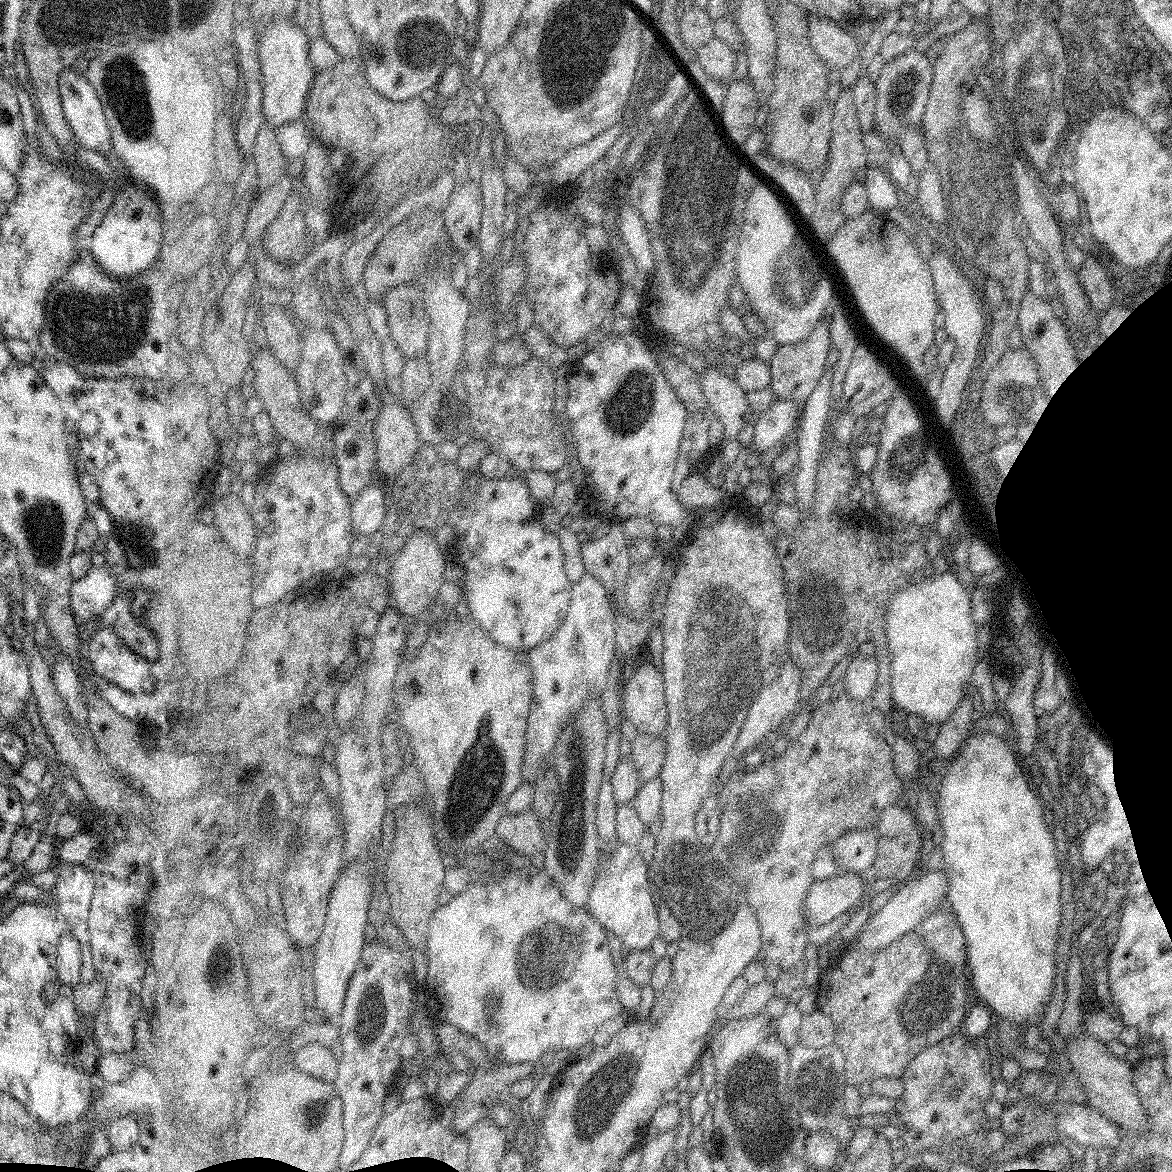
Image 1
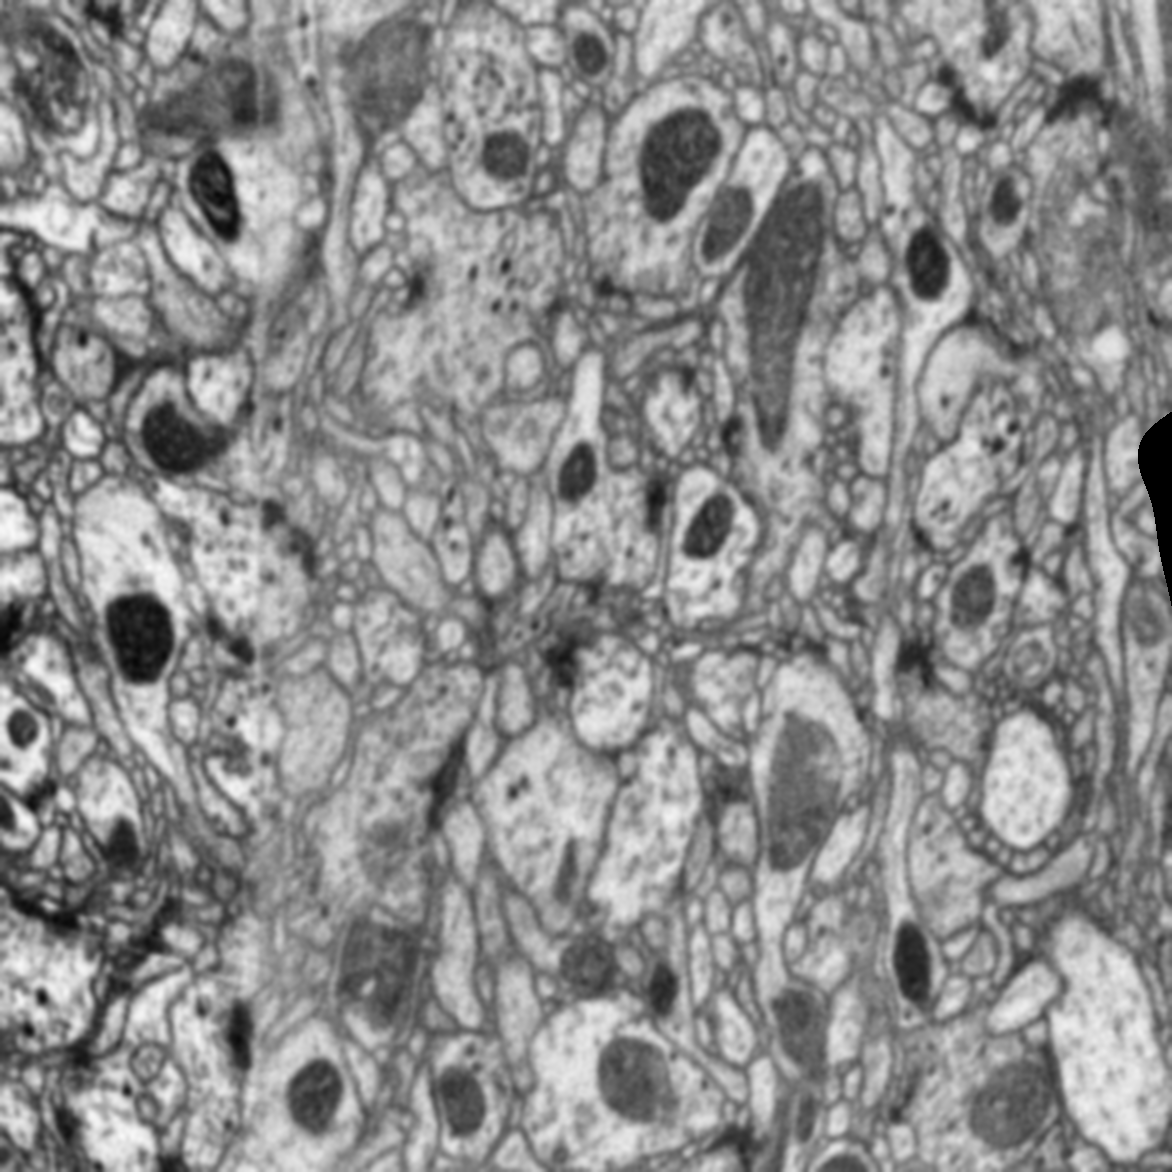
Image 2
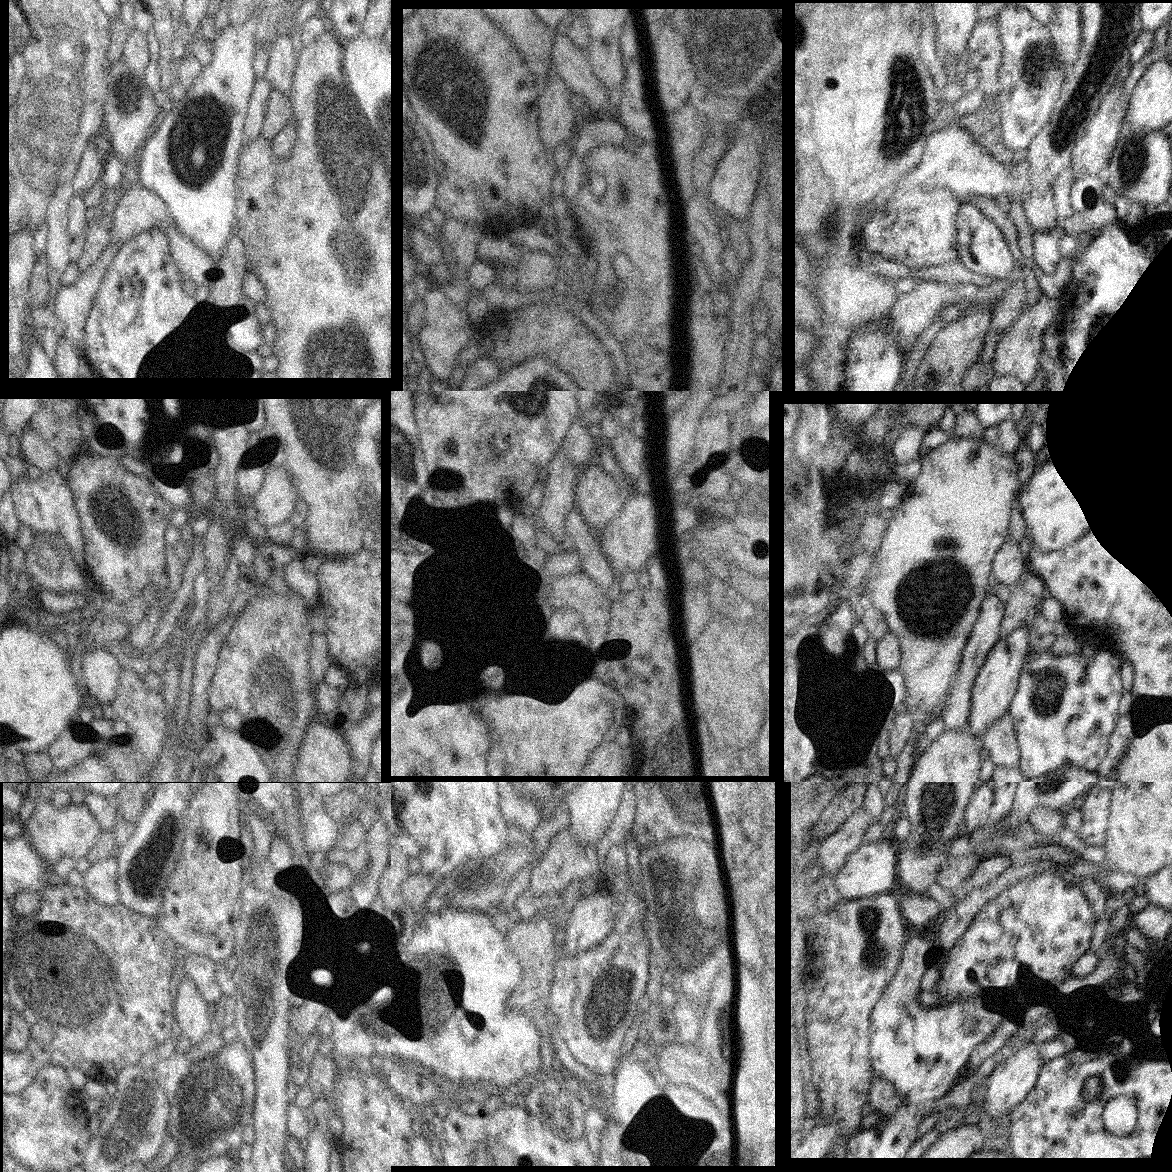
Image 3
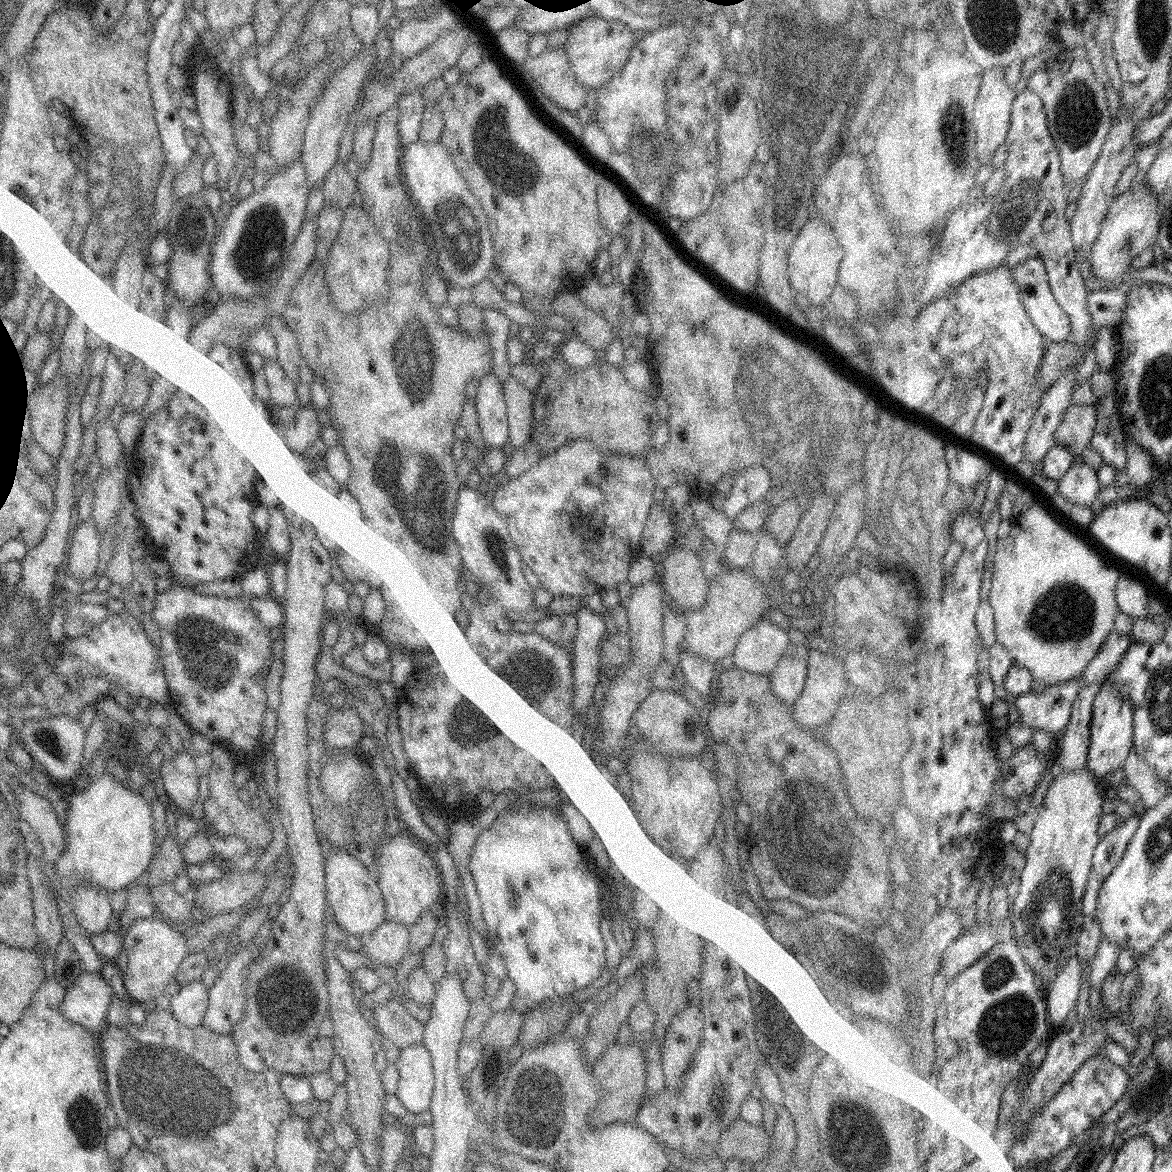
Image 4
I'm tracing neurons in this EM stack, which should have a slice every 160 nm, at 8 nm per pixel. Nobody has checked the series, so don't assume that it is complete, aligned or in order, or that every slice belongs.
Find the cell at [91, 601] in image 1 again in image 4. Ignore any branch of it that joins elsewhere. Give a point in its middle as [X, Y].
[1051, 711]

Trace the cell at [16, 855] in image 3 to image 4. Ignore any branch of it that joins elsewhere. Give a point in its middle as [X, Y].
[85, 1003]

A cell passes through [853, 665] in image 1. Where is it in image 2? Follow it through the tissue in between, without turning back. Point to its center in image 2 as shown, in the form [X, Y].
[958, 782]

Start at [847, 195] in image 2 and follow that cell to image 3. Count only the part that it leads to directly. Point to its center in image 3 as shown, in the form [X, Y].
[277, 113]

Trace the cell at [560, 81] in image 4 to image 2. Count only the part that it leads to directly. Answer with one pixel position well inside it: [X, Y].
[590, 44]

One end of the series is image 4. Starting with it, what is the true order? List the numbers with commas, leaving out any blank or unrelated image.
4, 3, 2, 1

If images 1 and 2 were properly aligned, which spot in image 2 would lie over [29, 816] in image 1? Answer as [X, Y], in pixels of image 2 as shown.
[126, 921]

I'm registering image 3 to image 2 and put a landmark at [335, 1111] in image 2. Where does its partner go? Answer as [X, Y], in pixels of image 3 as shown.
[723, 1033]

